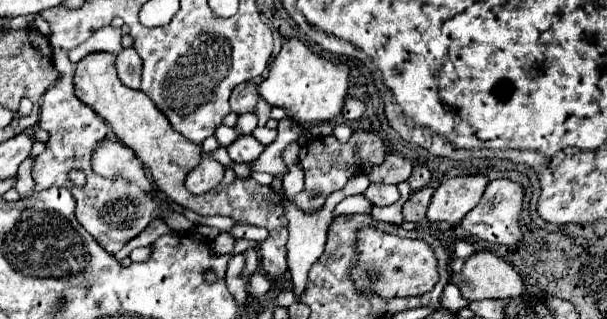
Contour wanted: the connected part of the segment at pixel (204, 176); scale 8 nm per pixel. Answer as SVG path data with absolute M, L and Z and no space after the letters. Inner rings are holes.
M201 159L199 167L195 167L195 171L191 169L187 173L185 187L191 193L205 193L205 191L209 191L209 189L213 189L213 187L217 187L221 183L223 173L225 173L225 167L219 161Z

